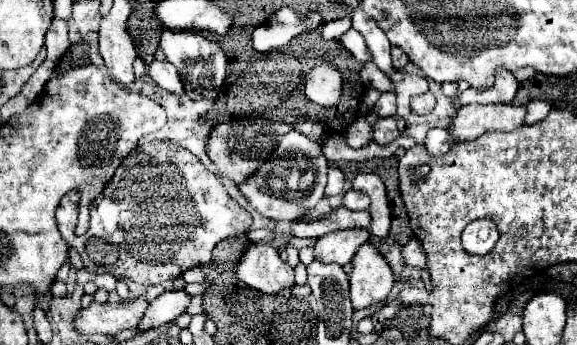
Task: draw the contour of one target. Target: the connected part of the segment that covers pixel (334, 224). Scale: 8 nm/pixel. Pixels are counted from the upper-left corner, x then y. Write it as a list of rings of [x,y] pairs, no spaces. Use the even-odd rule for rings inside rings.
[[[337,208],[317,220],[301,220],[291,226],[291,232],[299,238],[307,236],[325,236],[329,232],[347,230],[347,228],[371,228],[371,216],[369,212],[351,212],[347,208]]]

